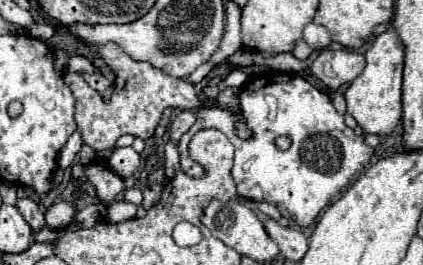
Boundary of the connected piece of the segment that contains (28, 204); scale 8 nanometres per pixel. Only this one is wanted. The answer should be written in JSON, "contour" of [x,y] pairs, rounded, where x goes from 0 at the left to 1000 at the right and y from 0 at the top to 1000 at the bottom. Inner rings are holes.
{"contour":[[[69,743],[45,751],[40,789],[50,796],[50,811],[54,811],[54,819],[59,819],[59,834],[73,849],[73,864],[78,864],[78,872],[92,872],[97,857],[106,857],[102,796],[92,789],[92,774],[87,774],[78,751],[69,751]]]}

